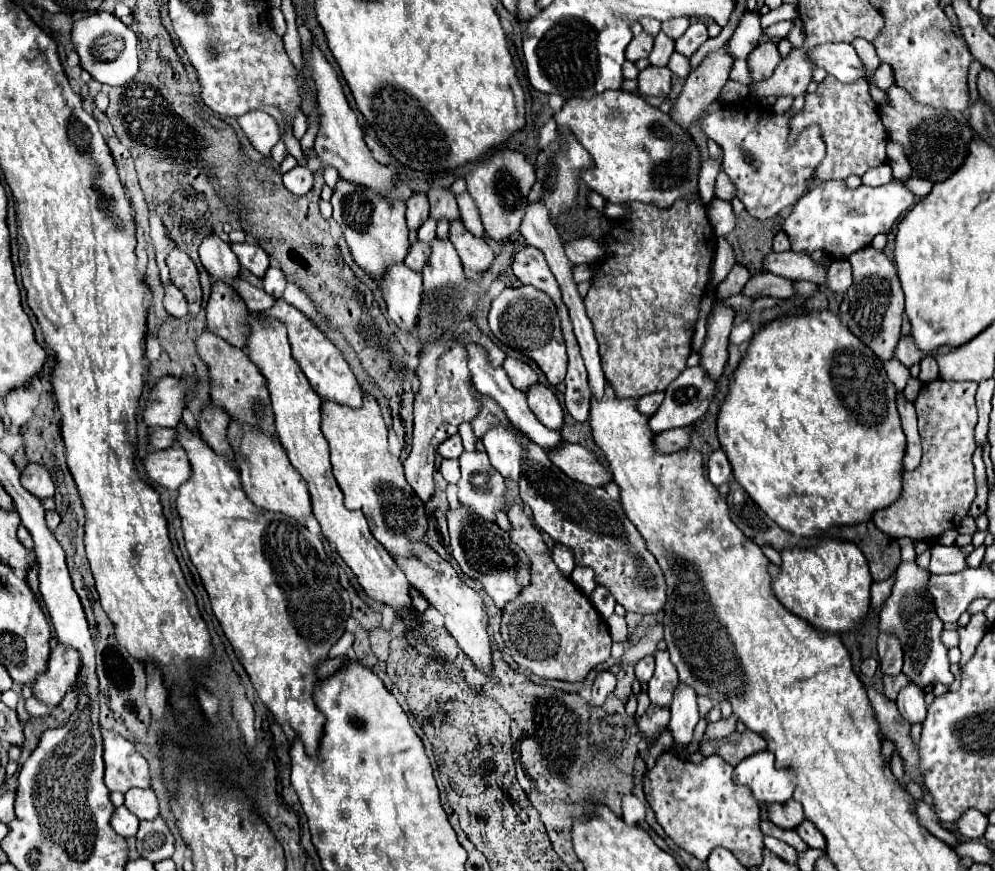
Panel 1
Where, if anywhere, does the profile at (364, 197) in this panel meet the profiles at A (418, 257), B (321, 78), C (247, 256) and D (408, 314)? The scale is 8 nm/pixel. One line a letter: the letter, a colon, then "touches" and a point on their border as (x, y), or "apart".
A: touches (407, 253)
B: touches (371, 190)
C: apart
D: touches (390, 267)

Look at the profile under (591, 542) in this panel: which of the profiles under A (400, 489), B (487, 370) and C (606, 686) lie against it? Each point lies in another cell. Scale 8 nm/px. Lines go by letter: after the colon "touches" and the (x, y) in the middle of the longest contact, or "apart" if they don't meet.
A: apart
B: touches (537, 444)
C: apart

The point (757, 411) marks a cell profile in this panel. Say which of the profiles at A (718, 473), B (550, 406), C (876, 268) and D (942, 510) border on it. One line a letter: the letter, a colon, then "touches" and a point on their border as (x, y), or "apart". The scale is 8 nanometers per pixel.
A: touches (729, 461)
B: apart
C: touches (862, 342)
D: touches (893, 501)

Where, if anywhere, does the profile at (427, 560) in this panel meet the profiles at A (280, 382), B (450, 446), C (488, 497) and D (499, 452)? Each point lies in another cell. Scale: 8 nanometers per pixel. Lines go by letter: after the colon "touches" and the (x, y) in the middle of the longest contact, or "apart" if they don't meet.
A: touches (402, 571)
B: apart
C: apart
D: apart

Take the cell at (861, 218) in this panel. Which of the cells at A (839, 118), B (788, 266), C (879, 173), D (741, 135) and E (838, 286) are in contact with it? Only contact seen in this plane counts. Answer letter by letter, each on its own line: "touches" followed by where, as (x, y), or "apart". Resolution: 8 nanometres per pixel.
A: touches (833, 179)
B: touches (800, 250)
C: touches (877, 185)
D: touches (801, 197)
E: touches (838, 258)

